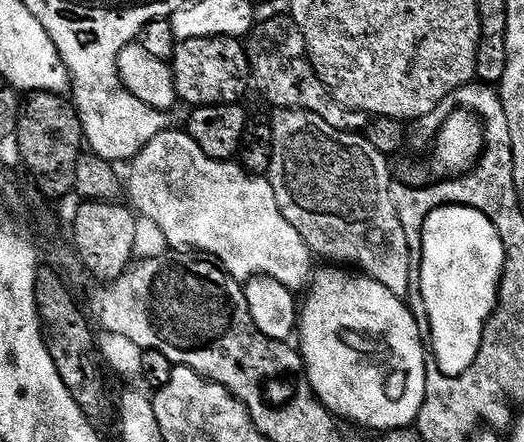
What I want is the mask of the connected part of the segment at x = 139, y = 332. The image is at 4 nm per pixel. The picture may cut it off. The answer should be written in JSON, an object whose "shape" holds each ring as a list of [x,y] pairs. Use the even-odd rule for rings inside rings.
{"shape":[[[167,250],[163,255],[151,258],[136,258],[127,266],[125,277],[119,278],[112,286],[97,286],[89,293],[91,307],[87,309],[88,314],[94,318],[99,327],[107,332],[117,333],[134,341],[143,352],[152,353],[157,351],[162,357],[169,361],[173,367],[187,368],[191,361],[183,361],[183,350],[178,350],[176,346],[171,346],[170,342],[163,340],[154,322],[154,291],[156,282],[162,277],[164,272],[169,273],[173,265],[183,265],[184,254],[179,251]],[[112,289],[117,289],[119,293],[114,293]]]}

